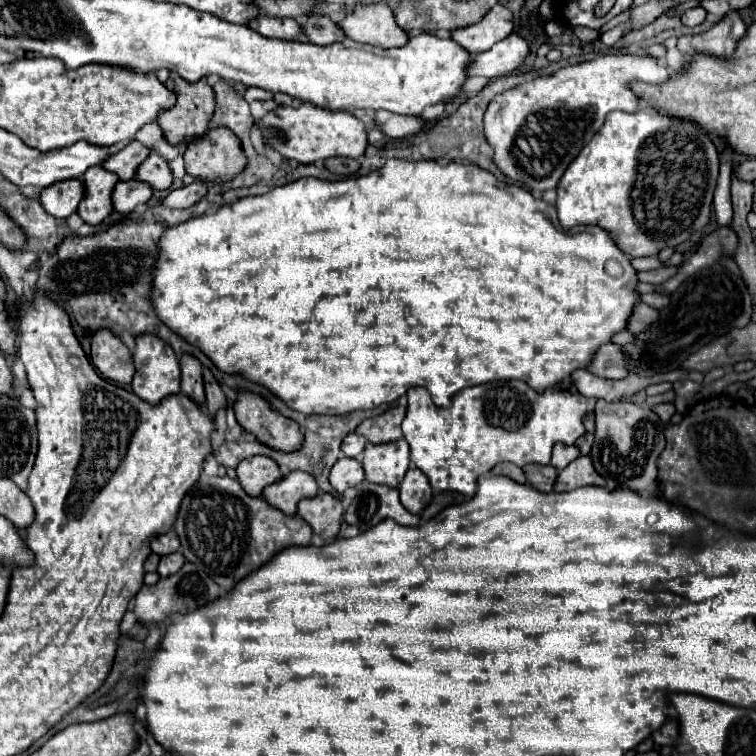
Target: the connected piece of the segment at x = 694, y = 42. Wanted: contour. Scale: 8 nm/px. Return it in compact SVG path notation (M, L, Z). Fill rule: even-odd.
M729 11L715 27L701 35L679 37L677 49L681 53L705 53L719 59L731 59L739 39L743 39L747 27L737 11Z

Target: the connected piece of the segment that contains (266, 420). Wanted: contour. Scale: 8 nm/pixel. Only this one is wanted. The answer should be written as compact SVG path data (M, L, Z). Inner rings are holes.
M237 393L233 409L239 425L273 449L295 451L303 441L301 427L293 419L287 419L285 415L275 411L269 401L257 393Z

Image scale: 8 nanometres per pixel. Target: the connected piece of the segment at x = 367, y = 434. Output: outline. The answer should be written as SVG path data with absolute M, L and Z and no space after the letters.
M399 405L391 407L389 411L373 417L373 419L365 419L357 427L357 433L363 435L371 443L399 441L403 437L403 433L401 433L403 417L405 417L405 407L399 407Z

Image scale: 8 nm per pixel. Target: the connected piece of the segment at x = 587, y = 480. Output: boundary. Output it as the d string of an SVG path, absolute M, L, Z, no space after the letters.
M579 455L565 469L561 469L553 491L571 491L571 489L577 489L577 487L583 487L583 485L605 487L605 479L595 471L589 455Z

